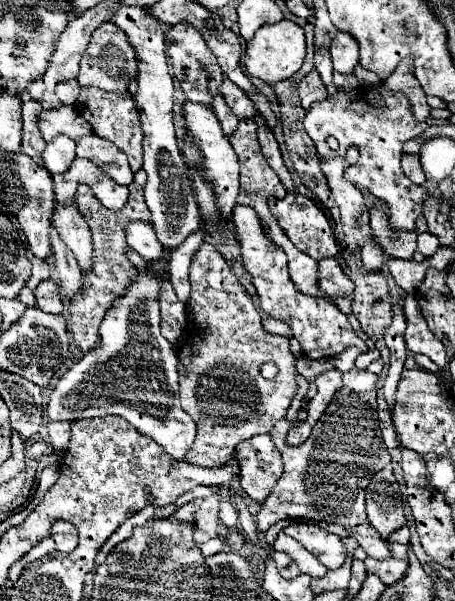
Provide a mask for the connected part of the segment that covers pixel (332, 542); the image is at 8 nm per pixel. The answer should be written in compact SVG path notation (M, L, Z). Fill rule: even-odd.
M291 523L283 529L283 533L297 539L327 569L337 569L345 561L345 549L341 539L333 533L327 533L323 527L315 523Z

